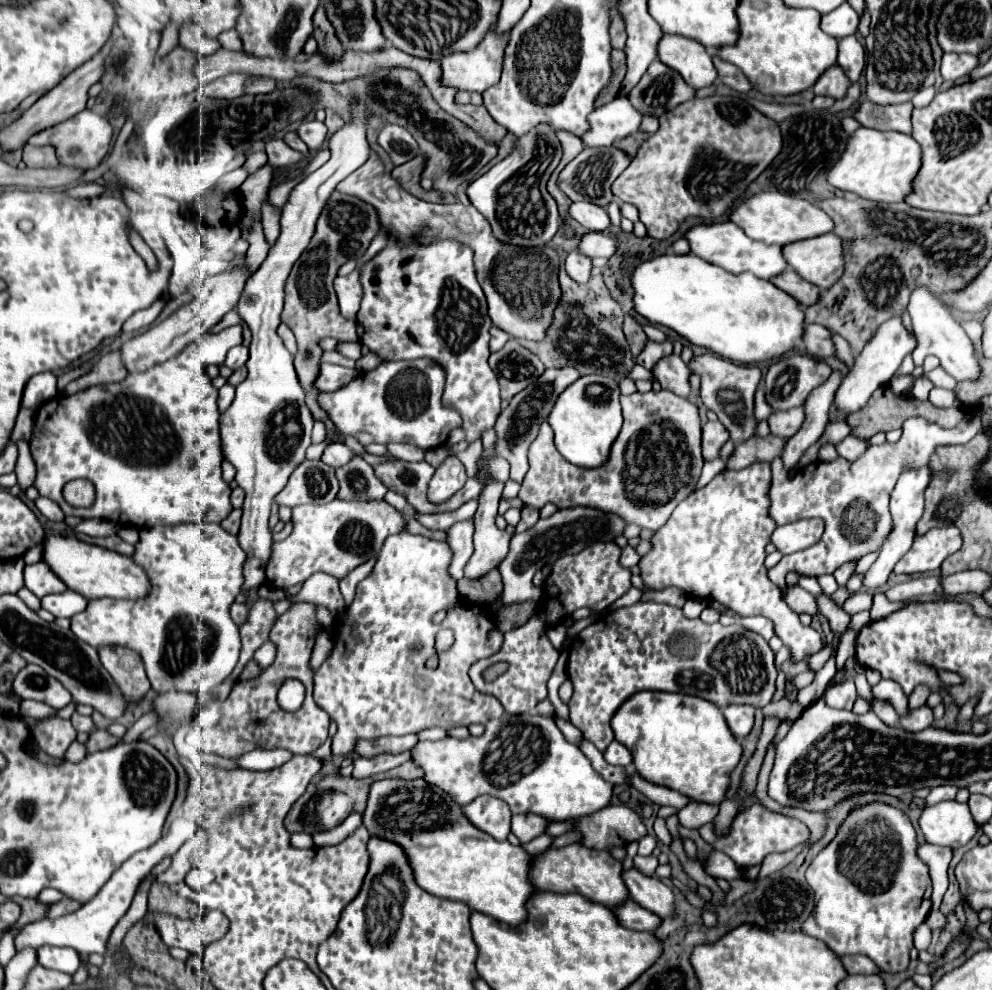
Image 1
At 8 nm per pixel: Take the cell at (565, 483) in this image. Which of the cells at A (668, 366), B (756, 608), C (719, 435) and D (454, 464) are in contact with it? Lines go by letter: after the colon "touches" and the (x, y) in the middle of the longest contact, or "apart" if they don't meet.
A: touches (675, 393)
B: touches (673, 510)
C: touches (700, 444)
D: apart

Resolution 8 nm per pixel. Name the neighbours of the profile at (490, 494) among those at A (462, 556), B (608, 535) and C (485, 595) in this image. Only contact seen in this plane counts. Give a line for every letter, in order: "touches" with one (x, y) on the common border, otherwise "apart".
A: touches (472, 547)
B: touches (507, 552)
C: touches (482, 575)

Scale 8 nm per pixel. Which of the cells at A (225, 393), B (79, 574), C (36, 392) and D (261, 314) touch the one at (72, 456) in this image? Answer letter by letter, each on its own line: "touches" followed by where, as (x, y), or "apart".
A: touches (216, 402)
B: apart
C: touches (47, 402)
D: touches (220, 437)

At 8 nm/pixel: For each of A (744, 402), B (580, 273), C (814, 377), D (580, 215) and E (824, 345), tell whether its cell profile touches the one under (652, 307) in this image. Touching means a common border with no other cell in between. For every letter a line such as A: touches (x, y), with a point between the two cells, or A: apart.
A: touches (727, 358)
B: apart
C: touches (783, 355)
D: apart
E: touches (803, 334)

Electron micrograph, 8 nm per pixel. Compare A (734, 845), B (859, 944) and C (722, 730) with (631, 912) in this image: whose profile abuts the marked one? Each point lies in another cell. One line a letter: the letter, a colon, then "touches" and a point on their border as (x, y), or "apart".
A: apart
B: apart
C: apart

